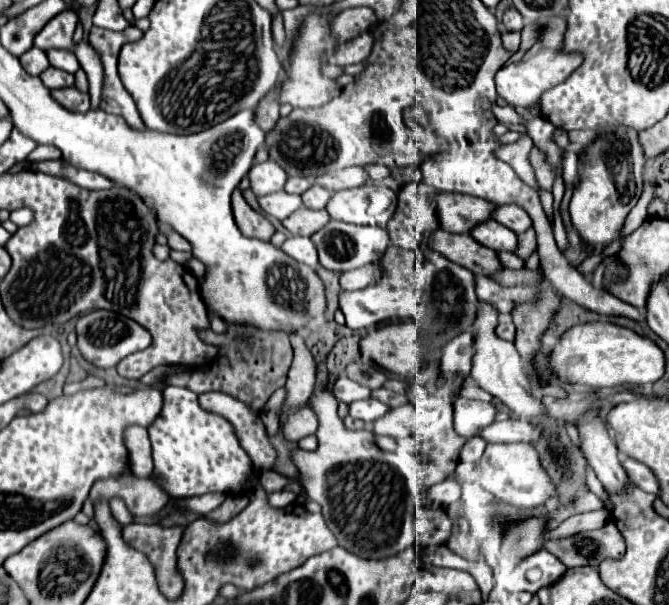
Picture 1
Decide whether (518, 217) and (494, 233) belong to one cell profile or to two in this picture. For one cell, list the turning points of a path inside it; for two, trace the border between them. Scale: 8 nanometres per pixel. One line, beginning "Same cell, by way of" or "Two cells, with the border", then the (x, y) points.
Two cells, with the border (492, 219), (503, 224), (517, 235)

